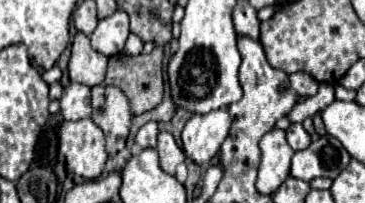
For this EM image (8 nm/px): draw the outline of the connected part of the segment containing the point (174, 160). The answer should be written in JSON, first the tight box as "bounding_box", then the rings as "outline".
{"bounding_box":[158,131,186,175],"outline":[[[162,131],[160,135],[158,135],[158,153],[160,153],[160,167],[166,171],[166,173],[170,173],[170,175],[174,175],[174,171],[176,171],[176,167],[180,165],[180,163],[184,163],[184,159],[186,159],[186,155],[184,155],[184,151],[178,147],[178,143],[174,141],[174,137],[170,135],[170,133],[166,133],[166,131]]]}

